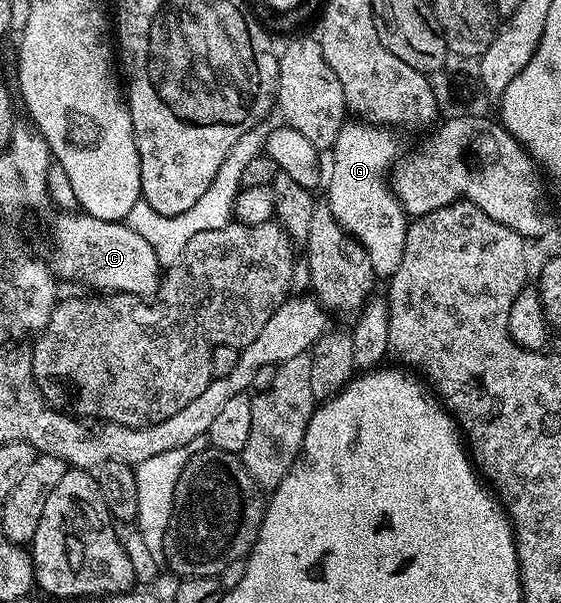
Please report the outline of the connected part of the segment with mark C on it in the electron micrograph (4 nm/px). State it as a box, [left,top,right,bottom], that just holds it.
[53,213,161,297]

